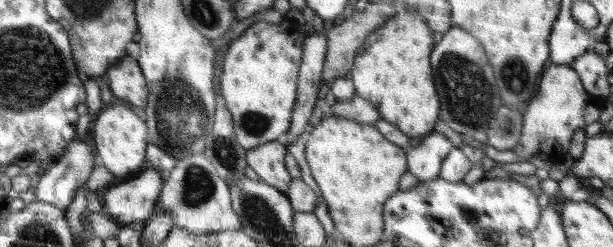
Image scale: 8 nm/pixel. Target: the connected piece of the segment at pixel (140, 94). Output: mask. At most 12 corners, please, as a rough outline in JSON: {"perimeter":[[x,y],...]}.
{"perimeter":[[125,56],[107,73],[113,94],[145,110],[151,90],[139,60]]}

